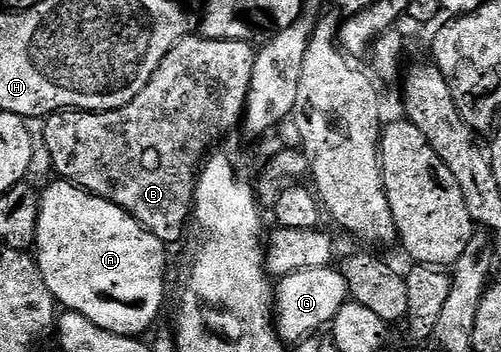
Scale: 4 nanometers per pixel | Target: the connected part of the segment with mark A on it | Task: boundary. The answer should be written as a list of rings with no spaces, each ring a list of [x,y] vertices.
[[[54,179],[40,193],[38,202],[38,233],[34,237],[36,260],[44,275],[44,283],[63,310],[92,319],[96,327],[116,335],[146,335],[154,320],[162,313],[166,301],[166,249],[156,235],[147,231],[132,215],[116,207],[96,193],[88,193],[71,181]]]

